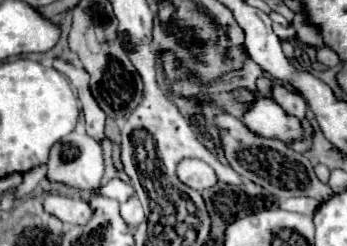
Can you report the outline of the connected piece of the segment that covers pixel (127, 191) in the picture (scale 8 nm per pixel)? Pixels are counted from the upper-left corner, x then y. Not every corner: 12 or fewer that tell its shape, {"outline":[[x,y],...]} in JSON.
{"outline":[[112,178],[94,194],[126,202],[134,194],[132,184]]}

